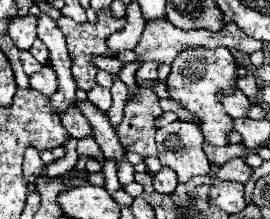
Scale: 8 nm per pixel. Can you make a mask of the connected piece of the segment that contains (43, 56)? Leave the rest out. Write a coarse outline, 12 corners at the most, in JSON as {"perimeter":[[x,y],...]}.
{"perimeter":[[40,39],[34,41],[30,53],[38,63],[48,65],[48,49]]}

